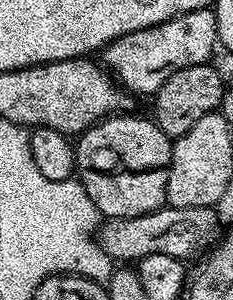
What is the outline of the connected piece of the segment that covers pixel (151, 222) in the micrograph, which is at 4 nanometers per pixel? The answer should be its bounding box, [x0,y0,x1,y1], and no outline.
[98,205,217,265]

